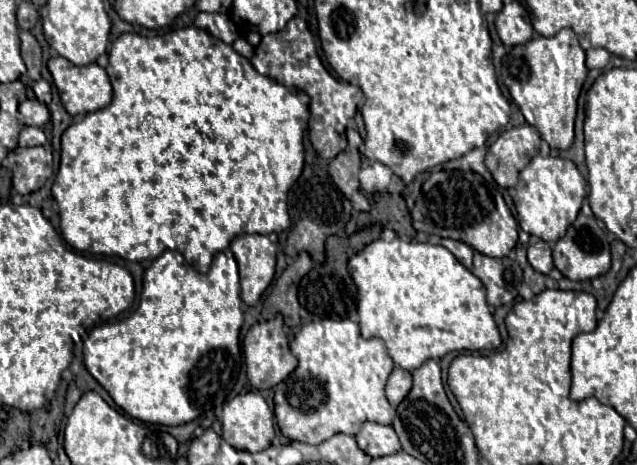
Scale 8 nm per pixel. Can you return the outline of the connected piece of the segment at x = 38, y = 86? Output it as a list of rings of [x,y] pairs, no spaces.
[[[38,80],[34,84],[34,94],[40,102],[44,102],[46,105],[49,105],[52,101],[51,86],[46,80]]]

